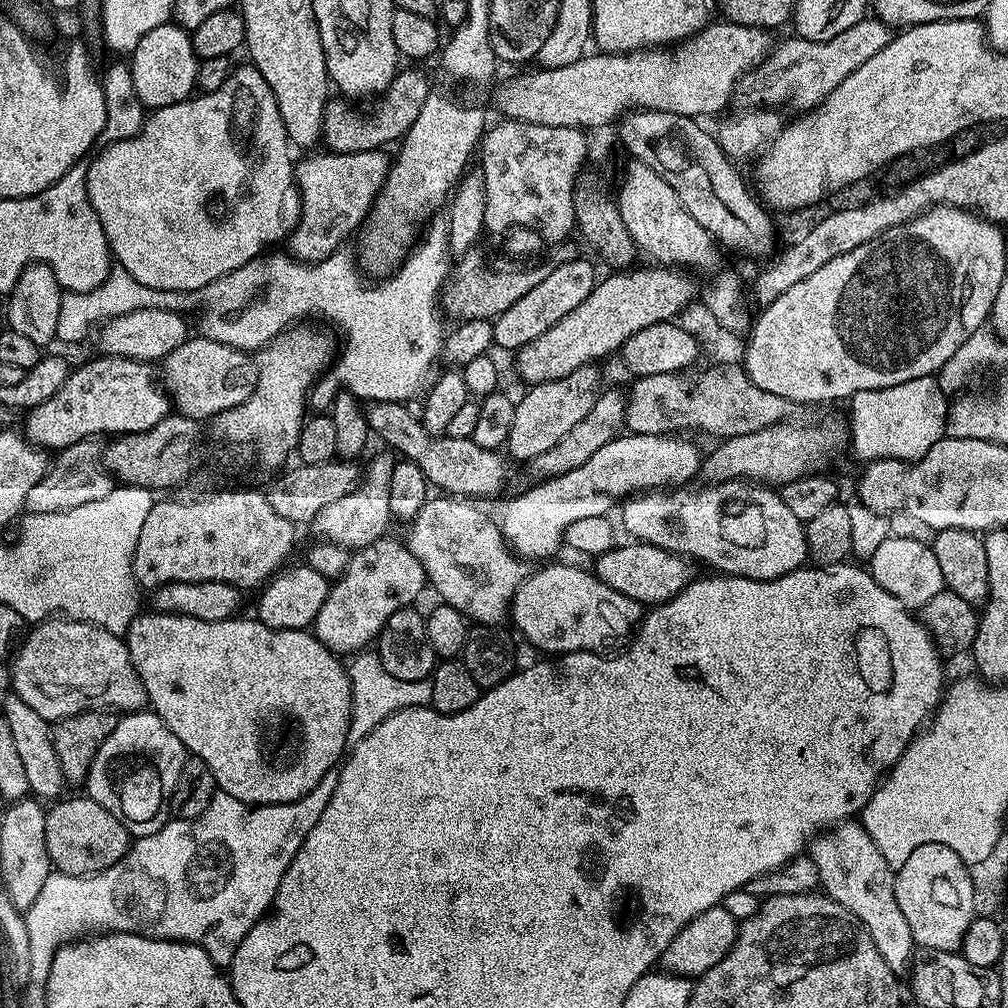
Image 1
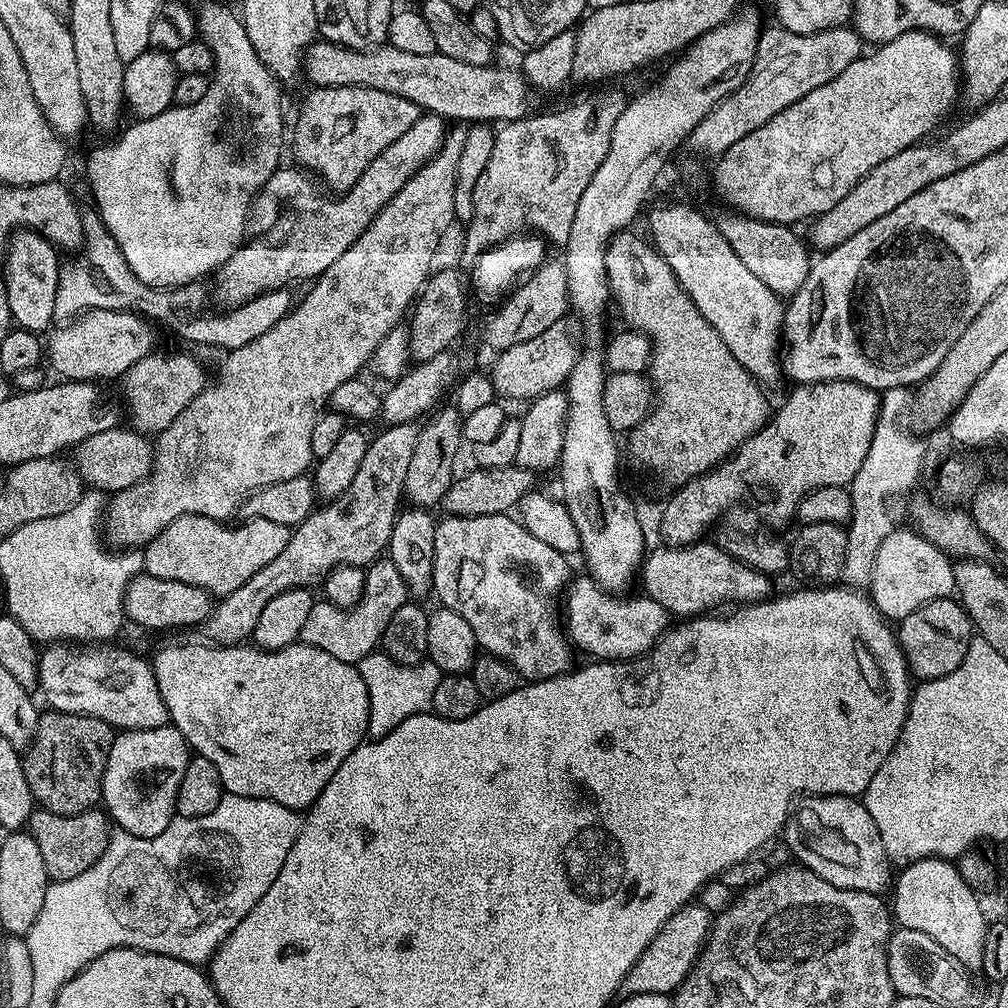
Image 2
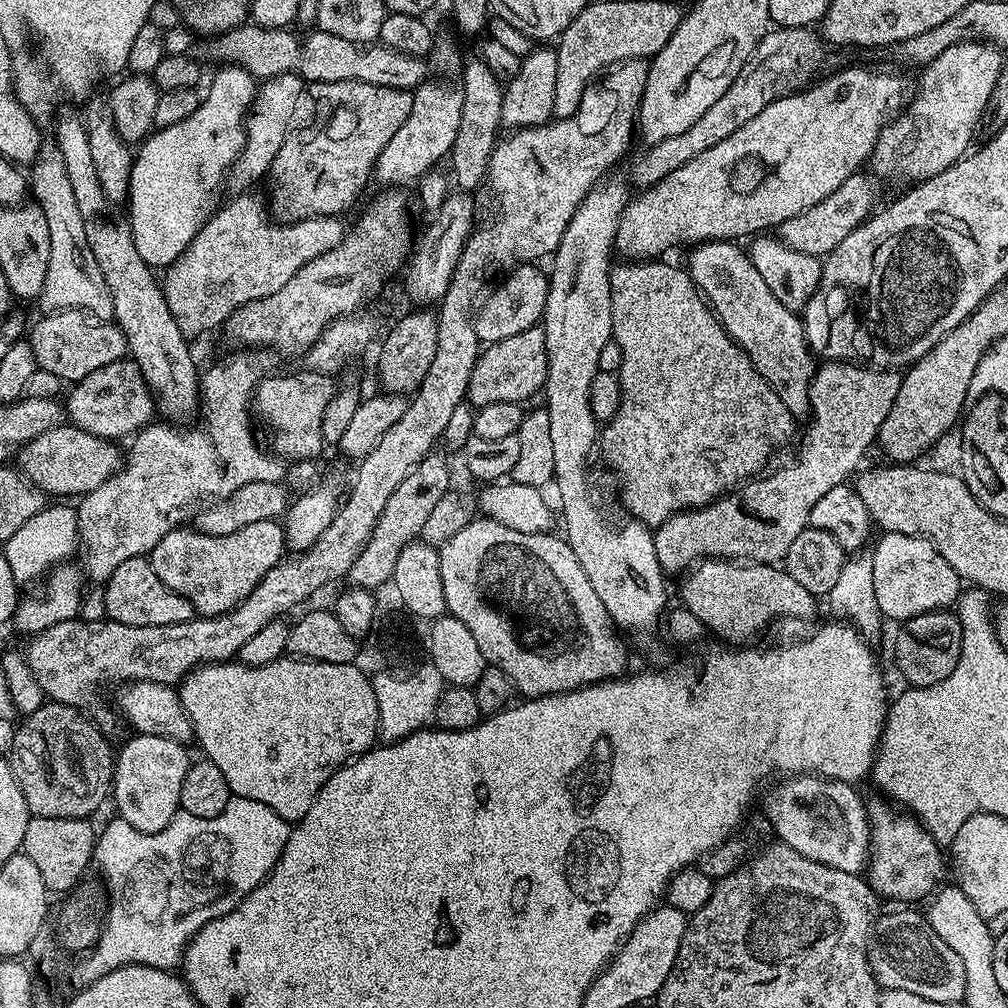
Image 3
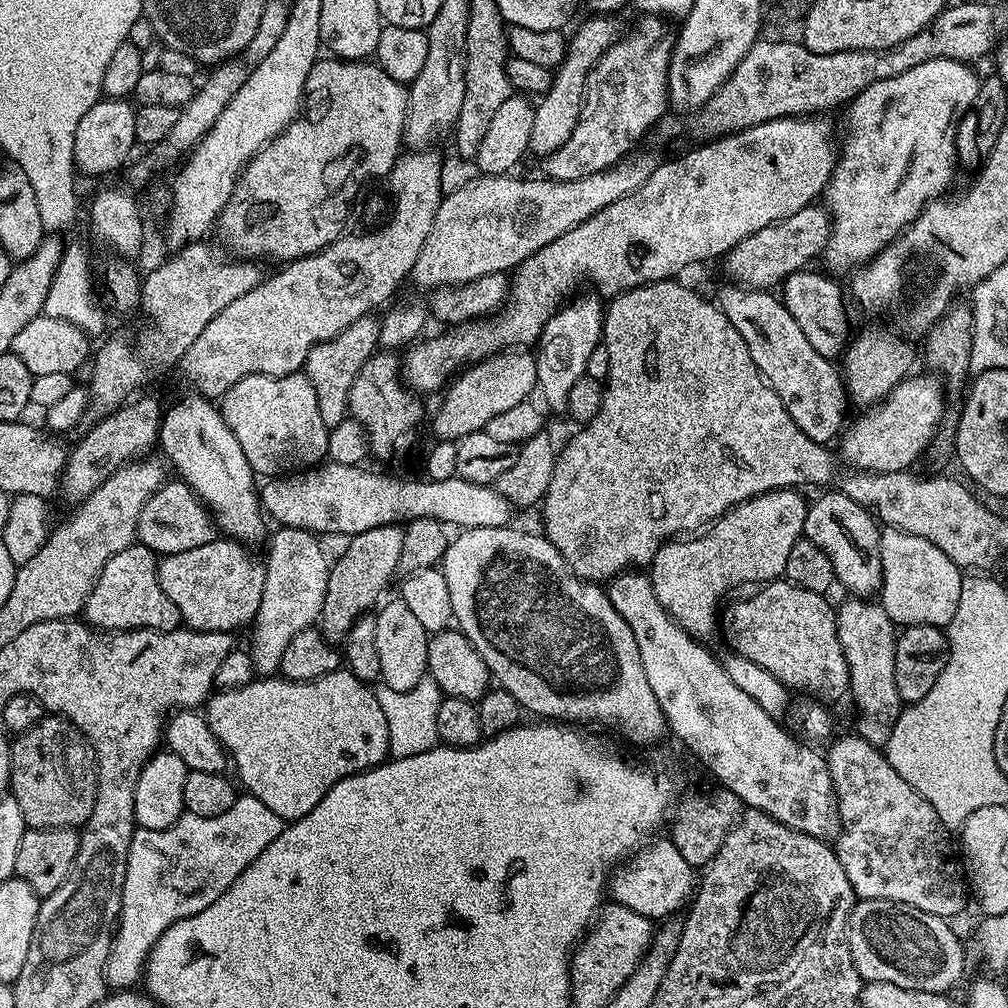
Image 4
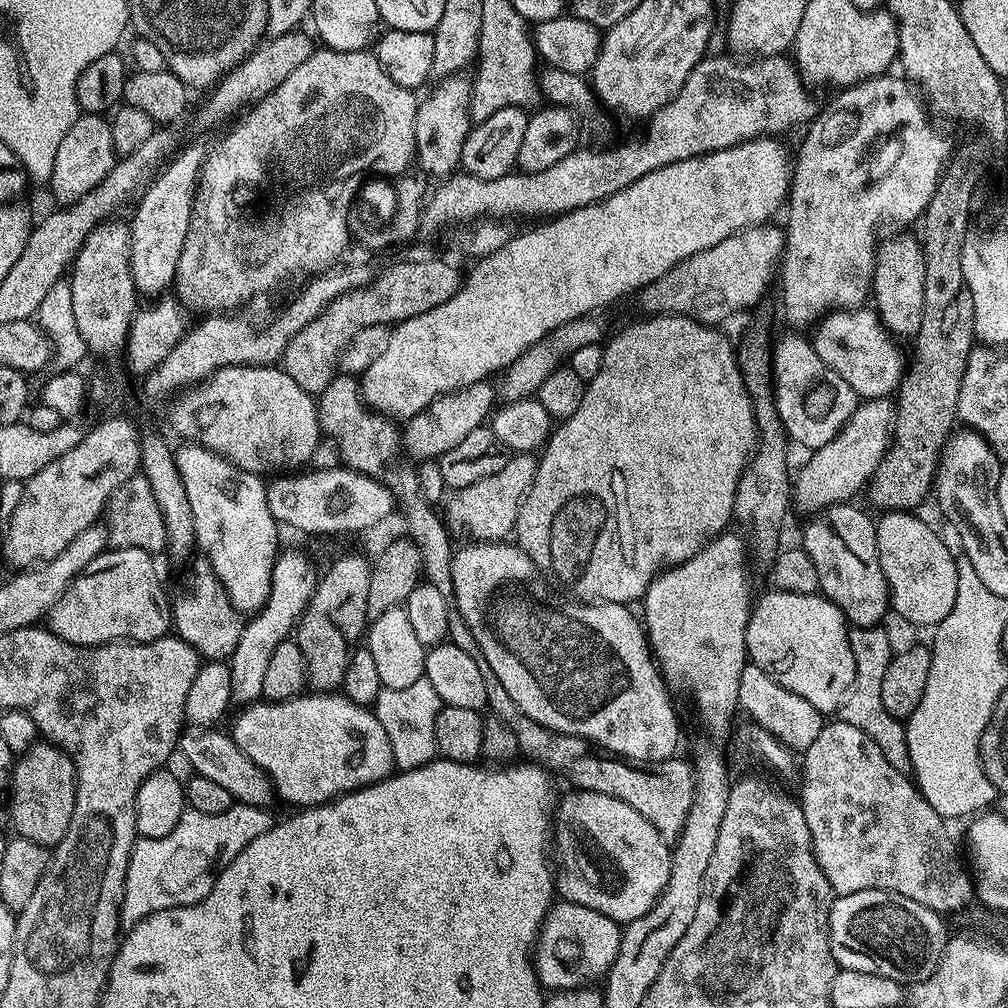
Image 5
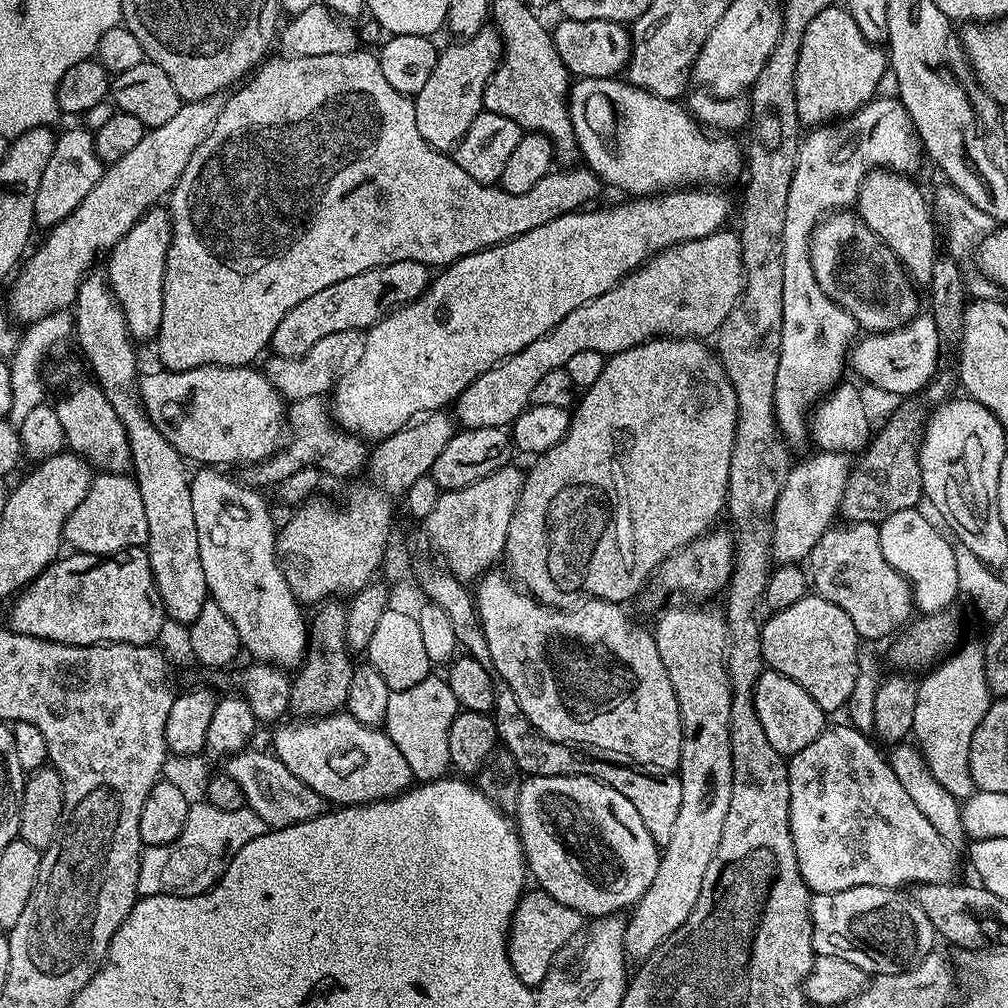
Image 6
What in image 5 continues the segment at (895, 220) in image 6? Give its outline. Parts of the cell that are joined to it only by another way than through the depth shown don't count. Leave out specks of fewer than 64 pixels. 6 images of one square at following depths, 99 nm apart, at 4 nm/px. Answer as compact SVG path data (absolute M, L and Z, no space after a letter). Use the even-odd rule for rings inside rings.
M892 236L879 245L876 273L872 276L871 295L876 296L875 311L893 337L915 337L922 322L926 266L921 241L912 236Z

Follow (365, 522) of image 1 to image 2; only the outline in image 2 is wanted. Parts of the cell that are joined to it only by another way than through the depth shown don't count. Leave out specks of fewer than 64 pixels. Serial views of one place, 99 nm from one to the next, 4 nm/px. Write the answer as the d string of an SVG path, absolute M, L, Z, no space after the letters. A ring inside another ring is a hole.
M411 423L394 424L383 430L385 432L378 433L376 440L374 436L369 443L366 458L362 458L362 466L358 466L358 474L354 474L354 482L350 482L348 489L341 496L329 499L325 503L328 504L325 508L320 506L313 510L302 523L296 525L282 549L282 554L278 554L278 558L274 558L270 566L262 566L262 570L258 570L254 578L249 578L242 586L238 586L238 590L223 597L213 607L212 613L202 625L202 631L209 636L207 639L213 645L245 643L258 626L258 614L262 614L262 609L266 606L266 602L270 602L270 598L278 598L278 594L291 588L311 589L312 584L319 585L324 577L329 576L335 568L343 564L367 566L387 549L392 527L402 508L400 500L402 501L404 496L406 470L410 470L410 458L414 458L414 442L418 428L415 423Z

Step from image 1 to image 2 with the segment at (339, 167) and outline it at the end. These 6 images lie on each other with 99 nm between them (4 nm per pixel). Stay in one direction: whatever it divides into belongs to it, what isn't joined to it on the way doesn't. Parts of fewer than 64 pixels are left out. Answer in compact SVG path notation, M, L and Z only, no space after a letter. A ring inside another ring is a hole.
M422 114L398 142L386 146L370 166L348 188L348 191L333 198L320 193L321 185L307 171L299 167L277 168L275 174L264 183L262 192L266 197L280 203L280 213L276 221L261 236L249 239L214 274L216 280L216 300L225 309L237 308L263 292L272 292L275 288L287 289L288 280L315 281L370 226L370 222L398 194L404 183L415 174L422 165L436 154L444 144L446 121L440 116Z

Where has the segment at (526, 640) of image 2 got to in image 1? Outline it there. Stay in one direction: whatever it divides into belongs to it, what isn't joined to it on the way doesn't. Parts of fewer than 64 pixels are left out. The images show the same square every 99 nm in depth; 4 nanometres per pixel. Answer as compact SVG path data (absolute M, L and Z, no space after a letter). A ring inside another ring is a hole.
M436 494L433 495L425 504L422 506L422 510L418 510L416 516L411 517L410 524L412 524L412 529L408 532L408 537L406 537L406 543L408 549L414 554L414 558L418 558L418 562L422 562L424 567L424 573L428 575L428 584L434 591L440 595L439 599L450 605L454 610L458 610L462 615L465 616L469 621L475 622L480 626L500 626L509 619L510 616L510 602L514 598L516 593L516 587L525 580L525 578L530 575L530 568L527 563L521 557L517 556L511 548L508 547L507 542L504 541L504 536L500 532L500 525L495 519L491 520L486 513L480 508L475 508L475 503L469 502L464 498L453 498L447 494Z

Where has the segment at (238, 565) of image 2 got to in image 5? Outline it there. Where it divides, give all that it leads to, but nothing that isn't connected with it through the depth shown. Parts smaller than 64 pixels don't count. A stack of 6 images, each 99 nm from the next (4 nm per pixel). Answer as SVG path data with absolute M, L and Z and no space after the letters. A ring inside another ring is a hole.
M200 558L200 561L193 566L192 573L188 576L188 585L174 596L174 600L172 618L175 635L200 652L205 661L227 661L231 657L234 646L238 646L238 638L242 638L246 620L230 602L228 591L212 573L212 565L207 559Z

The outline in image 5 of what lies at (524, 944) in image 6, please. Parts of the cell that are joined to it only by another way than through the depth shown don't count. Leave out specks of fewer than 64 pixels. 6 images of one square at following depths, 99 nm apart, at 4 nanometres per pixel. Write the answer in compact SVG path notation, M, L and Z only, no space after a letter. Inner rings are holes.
M566 899L553 903L552 907L548 909L548 916L540 926L540 934L536 937L534 949L536 977L548 990L583 988L596 982L592 980L598 979L597 981L599 981L601 978L607 977L614 958L618 958L621 931L621 925L598 910L590 910L590 906L578 906Z

